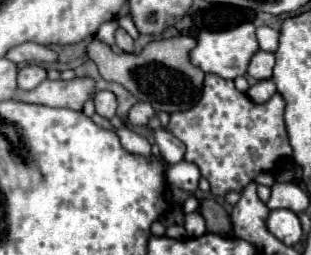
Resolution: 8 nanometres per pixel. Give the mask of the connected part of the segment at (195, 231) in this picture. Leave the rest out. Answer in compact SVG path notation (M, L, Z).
M198 211L194 213L188 213L186 215L186 223L184 223L184 229L190 237L200 237L206 233L206 221L202 219L202 215Z

